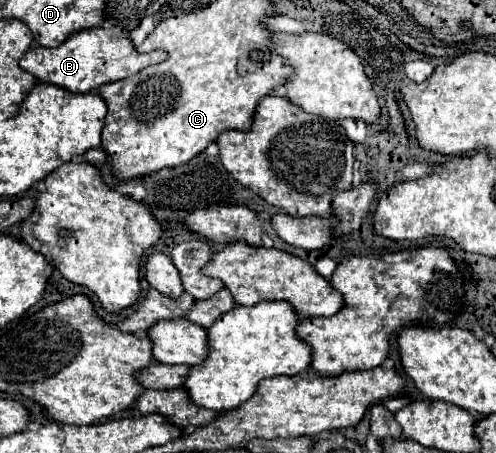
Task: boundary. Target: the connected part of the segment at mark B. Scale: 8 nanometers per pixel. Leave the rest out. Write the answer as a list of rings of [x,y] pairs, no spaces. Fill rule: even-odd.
[[[90,28],[72,34],[58,48],[28,48],[18,64],[22,66],[22,70],[30,72],[36,80],[44,84],[54,84],[74,94],[84,94],[96,90],[102,84],[128,78],[142,68],[158,64],[162,60],[166,60],[166,52],[162,50],[138,54],[128,40],[128,32],[122,32],[118,28]]]

